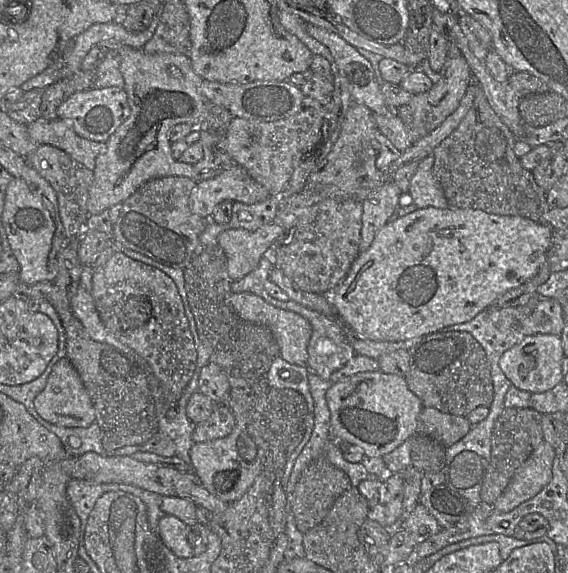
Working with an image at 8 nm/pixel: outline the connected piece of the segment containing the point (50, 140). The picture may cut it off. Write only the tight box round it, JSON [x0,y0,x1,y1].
[27,119,105,171]

